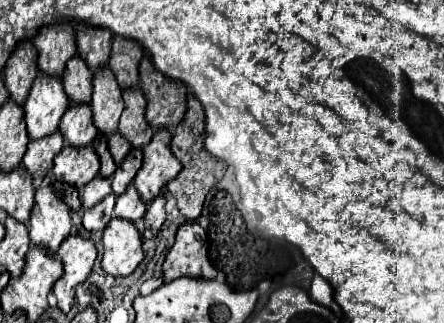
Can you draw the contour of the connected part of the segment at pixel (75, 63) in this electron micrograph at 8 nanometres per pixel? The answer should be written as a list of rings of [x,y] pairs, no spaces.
[[[75,55],[67,63],[65,73],[61,77],[61,83],[63,83],[63,89],[65,89],[71,103],[91,103],[93,73],[83,63],[83,59],[79,59],[79,55]]]

